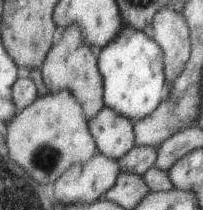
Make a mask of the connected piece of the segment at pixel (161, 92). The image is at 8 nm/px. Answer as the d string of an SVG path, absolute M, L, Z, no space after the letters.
M125 25L121 35L98 51L106 85L106 104L136 122L153 115L168 97L167 55L161 43L144 31Z

